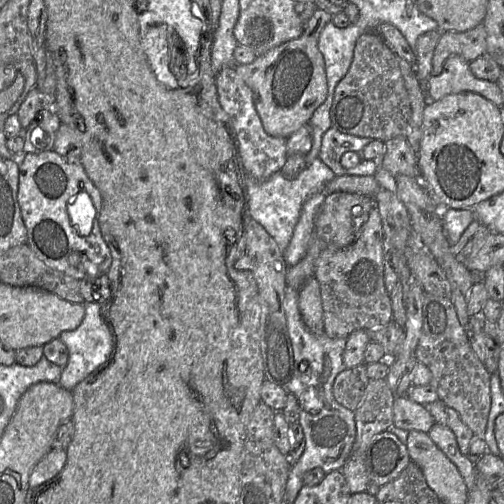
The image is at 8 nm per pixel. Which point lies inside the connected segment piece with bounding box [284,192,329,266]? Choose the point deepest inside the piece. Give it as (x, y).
(297, 247)

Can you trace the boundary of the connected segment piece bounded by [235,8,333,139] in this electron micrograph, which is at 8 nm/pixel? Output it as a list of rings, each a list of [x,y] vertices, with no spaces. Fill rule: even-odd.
[[[317,9],[305,24],[303,34],[285,42],[248,65],[236,65],[238,75],[253,91],[257,112],[267,134],[288,139],[309,123],[328,95],[325,60],[318,43],[321,32],[333,16]]]

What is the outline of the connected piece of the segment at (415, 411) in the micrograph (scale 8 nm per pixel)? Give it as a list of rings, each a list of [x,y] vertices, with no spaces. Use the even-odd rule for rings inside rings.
[[[406,396],[395,397],[393,404],[393,425],[397,428],[428,433],[435,424],[433,416],[424,405]]]

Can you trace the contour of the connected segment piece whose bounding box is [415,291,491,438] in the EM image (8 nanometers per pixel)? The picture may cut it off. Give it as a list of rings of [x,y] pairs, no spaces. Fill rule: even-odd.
[[[423,291],[422,310],[423,327],[415,357],[430,370],[430,385],[435,388],[439,399],[458,413],[475,438],[482,438],[491,408],[490,374],[471,348],[451,299]]]

